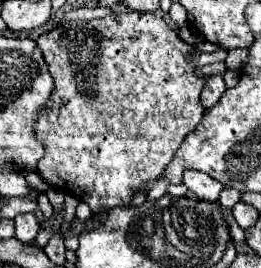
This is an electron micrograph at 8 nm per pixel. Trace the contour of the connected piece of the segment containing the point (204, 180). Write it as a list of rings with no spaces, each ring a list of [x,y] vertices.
[[[184,171],[184,185],[198,199],[204,199],[204,201],[218,201],[220,191],[224,189],[224,185],[218,185],[218,181],[214,181],[212,177],[206,177],[206,173],[198,173],[198,171]]]

